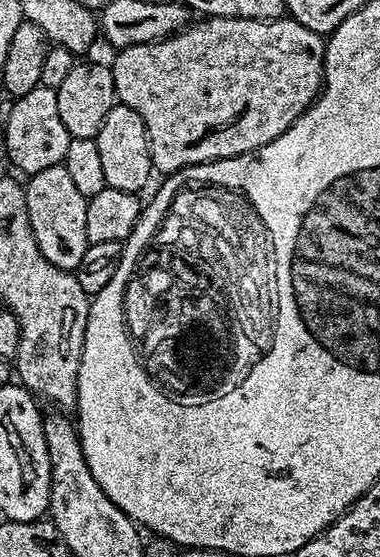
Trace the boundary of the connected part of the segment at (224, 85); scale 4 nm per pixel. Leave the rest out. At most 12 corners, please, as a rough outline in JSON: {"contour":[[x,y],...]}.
{"contour":[[213,16],[118,49],[164,174],[256,152],[315,103],[325,40]]}

